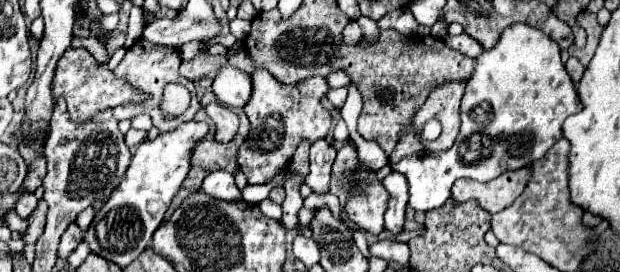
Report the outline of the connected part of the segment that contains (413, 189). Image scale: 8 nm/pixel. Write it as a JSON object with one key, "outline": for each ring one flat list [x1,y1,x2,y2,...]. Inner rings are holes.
{"outline":[[514,23,500,35,498,45,484,51,476,61,464,95,462,127,456,143,448,151,404,157,392,169,408,177,408,205,426,213,450,197,450,189,460,177,492,181,504,171,538,161,562,137,564,119,578,109,576,89,560,61,560,47,542,31,526,23],[512,135,514,143,504,143]]}

